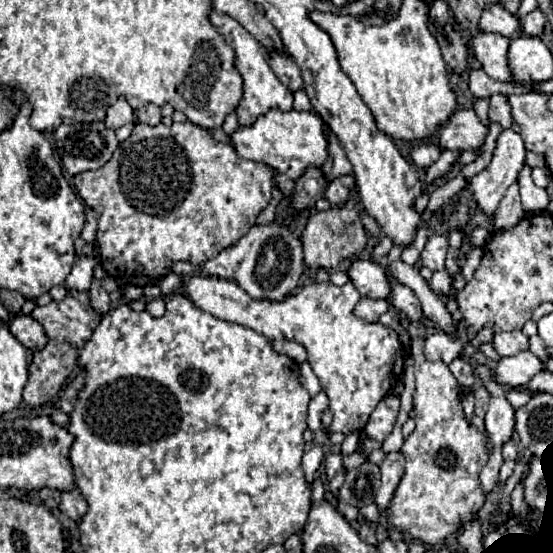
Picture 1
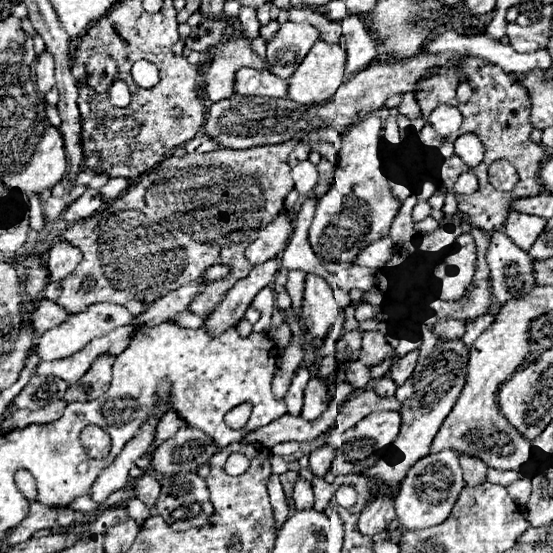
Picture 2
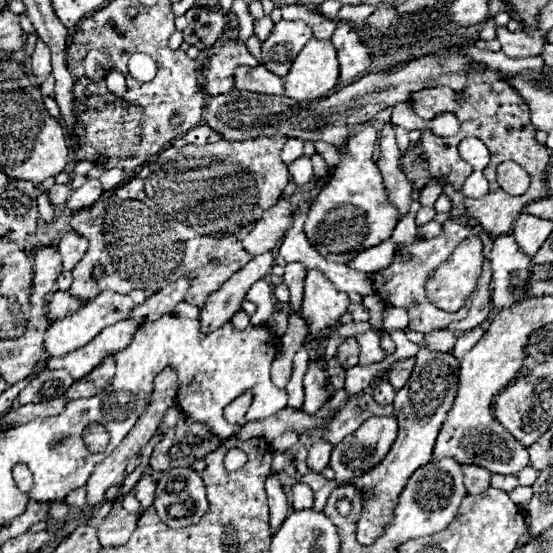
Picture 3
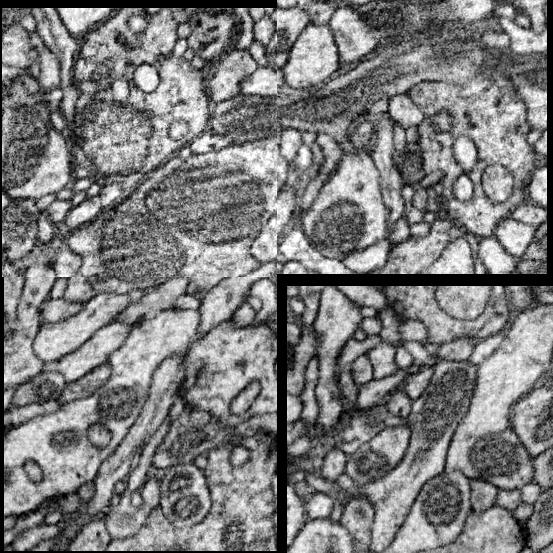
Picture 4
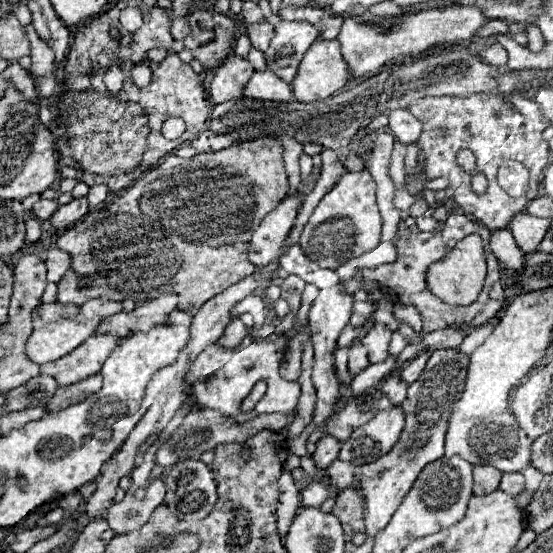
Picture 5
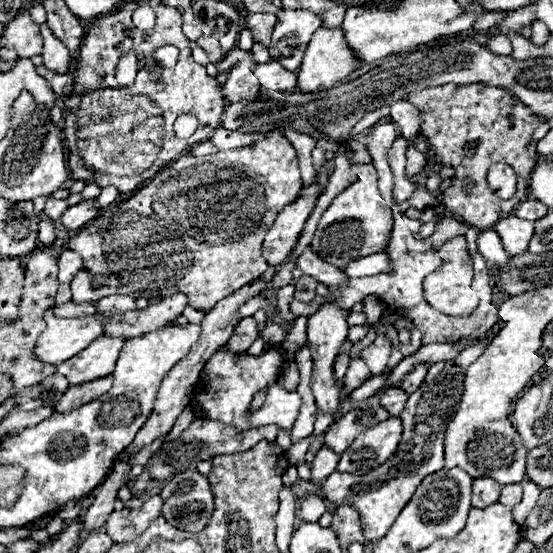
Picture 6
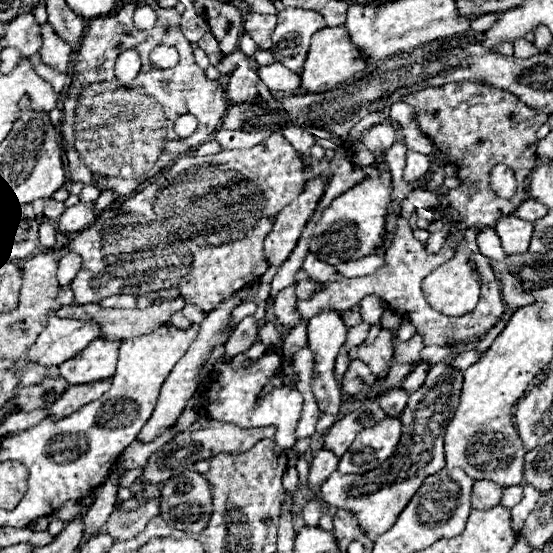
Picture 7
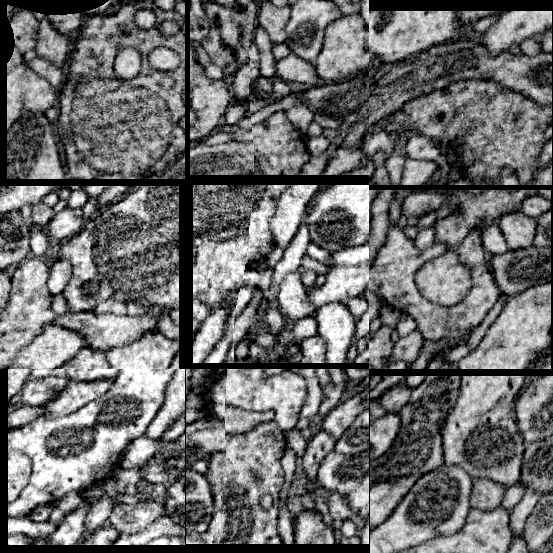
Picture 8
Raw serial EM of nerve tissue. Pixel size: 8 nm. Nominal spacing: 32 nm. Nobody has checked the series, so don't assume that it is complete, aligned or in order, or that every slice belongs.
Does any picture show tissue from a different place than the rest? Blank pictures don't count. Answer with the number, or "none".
1

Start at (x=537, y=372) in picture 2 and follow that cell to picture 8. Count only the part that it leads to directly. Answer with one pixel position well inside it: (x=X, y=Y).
(x=550, y=402)

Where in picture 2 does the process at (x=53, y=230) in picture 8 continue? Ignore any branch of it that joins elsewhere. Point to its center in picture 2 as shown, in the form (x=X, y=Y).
(x=82, y=208)

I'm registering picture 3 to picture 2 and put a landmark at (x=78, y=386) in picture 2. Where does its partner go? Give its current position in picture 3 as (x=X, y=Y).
(x=83, y=380)

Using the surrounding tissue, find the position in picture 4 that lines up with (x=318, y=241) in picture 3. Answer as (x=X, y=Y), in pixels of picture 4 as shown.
(x=318, y=238)

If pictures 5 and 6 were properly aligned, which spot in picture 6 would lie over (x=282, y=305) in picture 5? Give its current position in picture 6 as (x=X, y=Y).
(x=294, y=304)

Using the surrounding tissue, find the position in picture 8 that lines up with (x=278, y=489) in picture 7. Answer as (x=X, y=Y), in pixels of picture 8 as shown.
(x=276, y=470)

